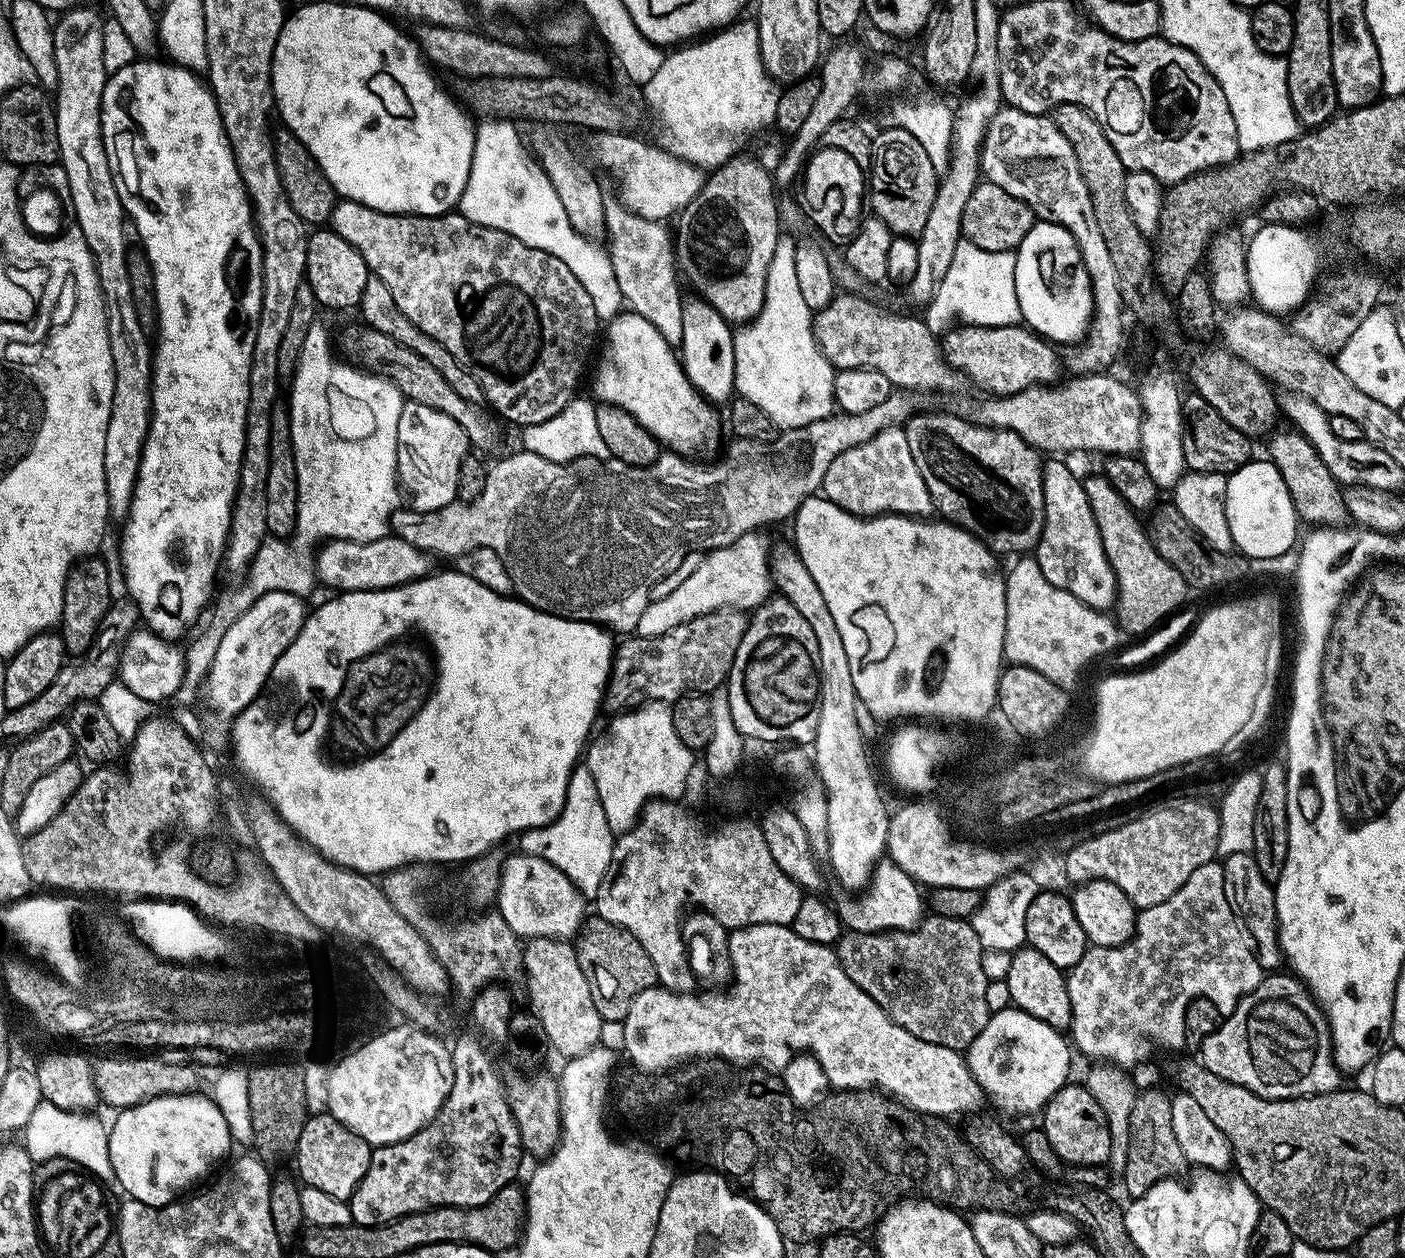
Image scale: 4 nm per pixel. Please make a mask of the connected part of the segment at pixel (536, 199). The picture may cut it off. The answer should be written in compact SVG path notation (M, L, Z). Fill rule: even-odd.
M484 118L476 124L472 165L458 205L460 215L470 222L502 230L526 242L526 246L546 250L554 258L562 258L574 278L586 286L586 294L590 294L601 321L619 316L625 307L624 295L618 290L618 278L614 278L614 266L607 251L603 247L595 248L589 237L580 235L570 224L562 198L558 198L550 178L546 178L543 168L526 147L522 132L512 124L515 123L508 118Z

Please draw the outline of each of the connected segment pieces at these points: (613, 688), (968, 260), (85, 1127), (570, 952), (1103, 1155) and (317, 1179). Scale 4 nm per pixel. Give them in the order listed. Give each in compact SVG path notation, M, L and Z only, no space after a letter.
M725 608L723 610L717 610L710 614L702 614L698 618L694 618L690 622L686 622L682 626L674 626L674 630L670 630L666 634L661 636L637 636L635 634L629 635L627 638L615 645L615 655L612 657L612 675L608 677L608 687L606 689L606 704L607 707L616 709L612 710L631 710L641 704L646 704L654 700L662 700L665 702L675 702L682 699L682 697L689 694L712 694L712 691L716 687L723 685L729 676L729 672L732 668L734 658L738 655L738 646L742 642L742 638L746 634L748 629L749 617L745 615L741 609L738 608Z
M962 238L934 299L925 307L924 321L927 328L940 336L955 322L982 326L1020 324L1023 316L1014 285L1015 265L1013 251L986 252Z
M42 1102L38 1106L38 1110L34 1110L30 1122L22 1130L22 1137L24 1136L22 1144L28 1149L30 1158L34 1162L40 1162L40 1160L54 1160L50 1162L72 1160L101 1181L112 1182L115 1181L116 1175L110 1162L108 1134L109 1129L96 1117L96 1114L67 1112L53 1104Z
M537 936L529 939L524 948L524 972L536 1006L535 1016L545 1027L544 1039L564 1058L586 1054L586 1050L597 1047L605 1021L596 1005L589 973L582 970L577 949L570 945L568 940L557 940L555 936Z
M1069 1082L1052 1095L1044 1105L1044 1129L1042 1135L1050 1138L1050 1146L1054 1146L1054 1154L1065 1164L1081 1164L1082 1166L1104 1166L1111 1158L1110 1126L1107 1125L1106 1114L1102 1106L1095 1101L1090 1090L1083 1083Z
M331 1114L323 1115L309 1115L296 1143L294 1159L300 1171L299 1179L309 1188L326 1190L326 1194L334 1194L334 1198L348 1200L370 1166L373 1145L367 1144L359 1134L352 1132Z

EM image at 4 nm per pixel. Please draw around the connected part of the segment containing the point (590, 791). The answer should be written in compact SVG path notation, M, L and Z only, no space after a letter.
M578 766L573 770L558 818L541 828L528 829L519 840L524 847L521 849L527 855L558 866L558 870L562 870L562 874L566 874L566 878L570 878L570 882L574 882L585 897L595 898L612 861L614 833L610 830L610 822L606 822L606 810L602 808L594 774L587 766Z

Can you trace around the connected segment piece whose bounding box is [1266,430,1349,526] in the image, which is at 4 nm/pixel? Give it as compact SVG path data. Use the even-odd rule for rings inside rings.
M1275 432L1267 437L1269 440L1266 456L1282 474L1299 519L1305 525L1312 524L1308 526L1343 525L1349 519L1349 515L1344 505L1342 486L1330 474L1330 470L1326 470L1322 458L1318 458L1318 450L1314 450L1312 443L1301 432Z

